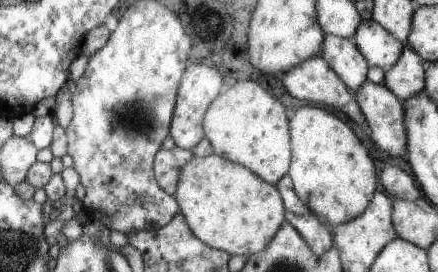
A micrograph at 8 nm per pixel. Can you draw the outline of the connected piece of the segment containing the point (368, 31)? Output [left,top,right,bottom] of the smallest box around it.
[351,20,403,71]

